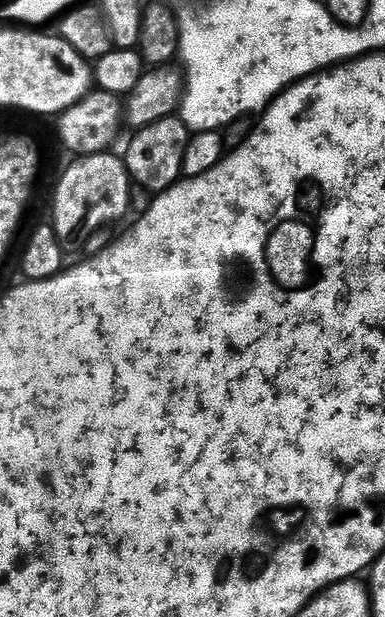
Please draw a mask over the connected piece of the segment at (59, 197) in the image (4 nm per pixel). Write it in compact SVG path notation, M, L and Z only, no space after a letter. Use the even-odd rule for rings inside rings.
M112 151L96 152L93 156L74 159L74 164L61 176L57 184L57 193L53 196L53 217L51 223L59 238L61 247L66 250L80 249L86 240L95 234L95 230L112 225L112 220L121 220L129 212L129 188L131 181L129 171L125 169L124 159L120 155L113 156Z

